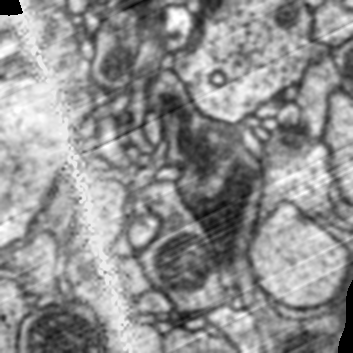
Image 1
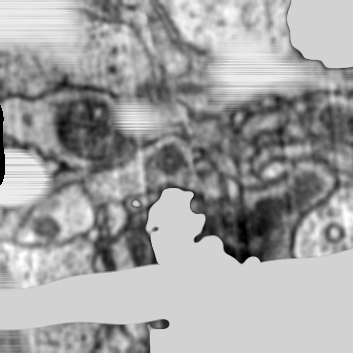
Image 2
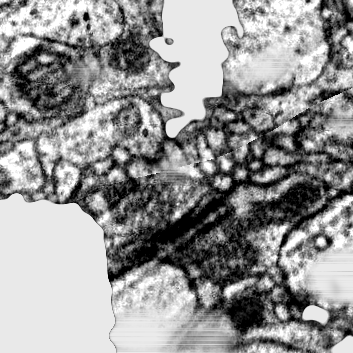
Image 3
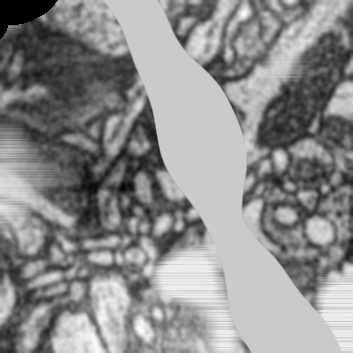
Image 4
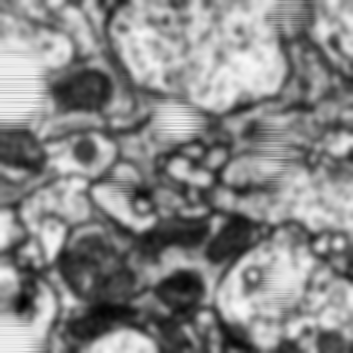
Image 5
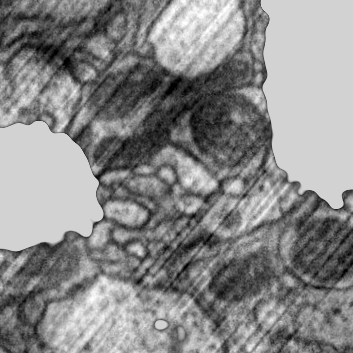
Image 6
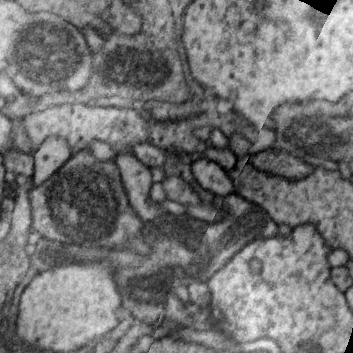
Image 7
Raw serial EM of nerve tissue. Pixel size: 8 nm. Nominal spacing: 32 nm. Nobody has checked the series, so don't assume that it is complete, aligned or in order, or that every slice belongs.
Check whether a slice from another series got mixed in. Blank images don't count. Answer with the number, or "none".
4

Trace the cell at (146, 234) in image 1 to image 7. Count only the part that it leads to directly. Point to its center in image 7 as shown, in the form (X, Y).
(137, 181)

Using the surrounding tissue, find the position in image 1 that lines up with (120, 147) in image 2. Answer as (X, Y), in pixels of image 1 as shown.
(74, 318)

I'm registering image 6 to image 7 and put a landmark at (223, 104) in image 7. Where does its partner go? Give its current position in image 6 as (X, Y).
(148, 283)

